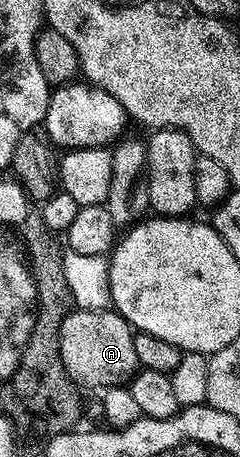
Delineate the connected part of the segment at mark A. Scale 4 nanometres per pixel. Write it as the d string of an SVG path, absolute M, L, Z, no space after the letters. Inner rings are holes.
M73 309L62 321L60 326L60 356L64 362L66 373L77 385L88 382L92 387L107 389L127 384L138 370L136 354L134 353L134 328L126 322L119 311L105 309L102 311L81 311Z

